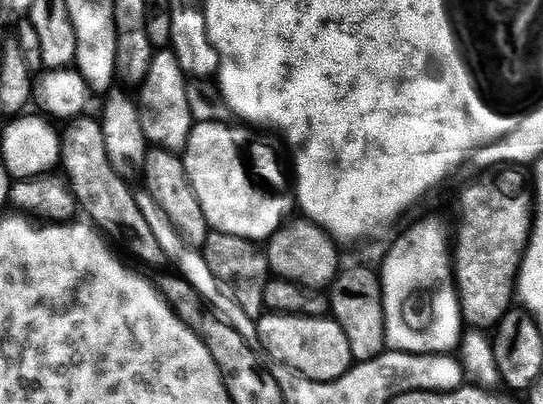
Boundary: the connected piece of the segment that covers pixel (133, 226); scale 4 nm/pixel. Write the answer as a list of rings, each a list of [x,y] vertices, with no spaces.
[[[77,117],[72,120],[73,125],[69,133],[61,140],[61,161],[60,166],[65,167],[69,174],[68,182],[78,204],[90,215],[88,218],[94,224],[105,227],[118,227],[123,234],[129,235],[129,247],[145,263],[166,262],[163,249],[159,241],[155,241],[155,233],[151,233],[151,225],[147,225],[147,217],[139,209],[135,201],[129,201],[121,207],[121,212],[117,212],[117,207],[113,204],[113,195],[105,187],[117,187],[121,183],[118,168],[109,162],[109,153],[104,139],[104,129],[97,119],[85,119]]]

